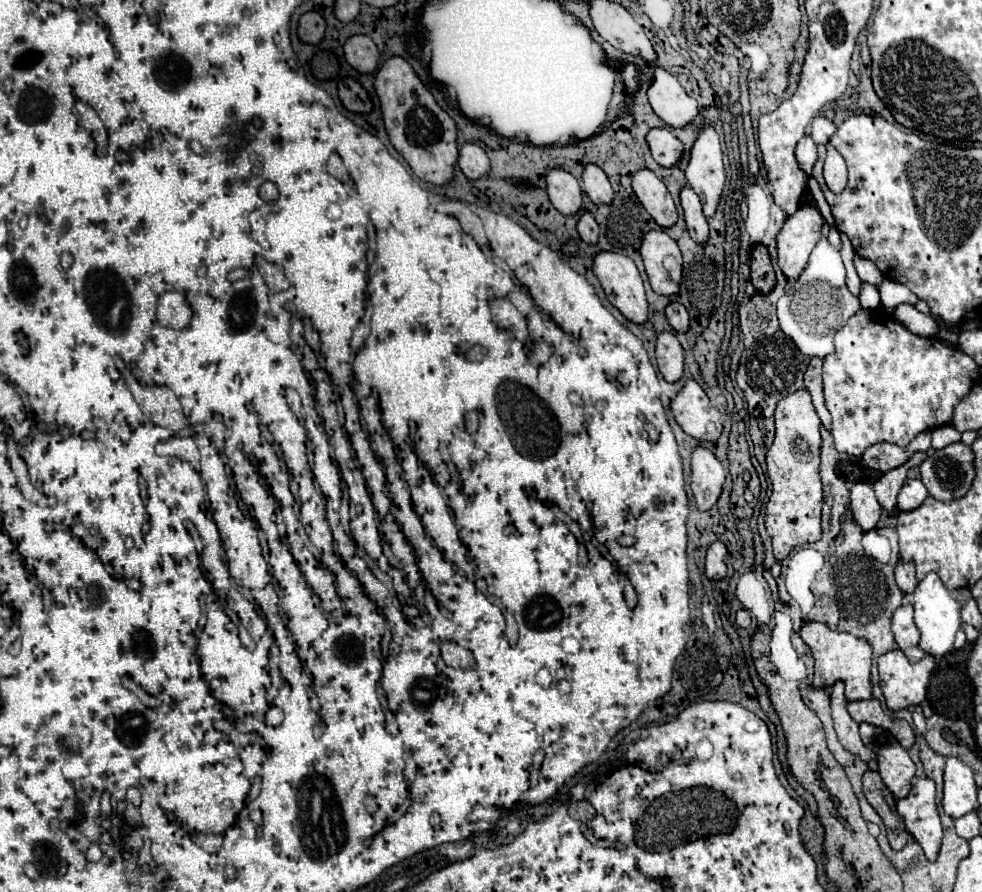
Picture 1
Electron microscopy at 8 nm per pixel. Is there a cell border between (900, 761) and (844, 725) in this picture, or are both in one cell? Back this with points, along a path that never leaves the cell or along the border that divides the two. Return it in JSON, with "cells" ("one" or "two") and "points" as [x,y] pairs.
{"cells":"two","points":[[859,725],[860,738],[862,739],[862,742],[866,745],[866,748],[869,748],[875,754],[874,762]]}

